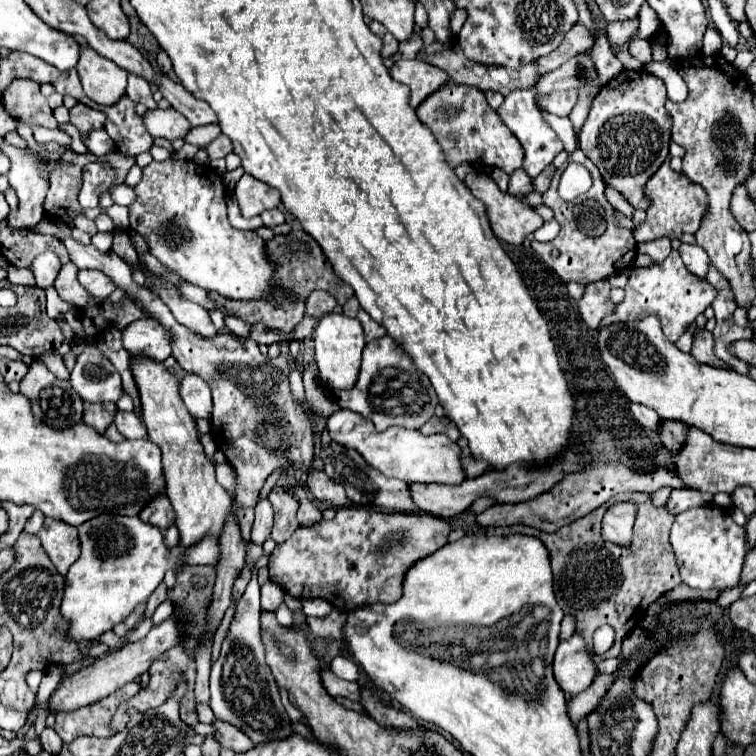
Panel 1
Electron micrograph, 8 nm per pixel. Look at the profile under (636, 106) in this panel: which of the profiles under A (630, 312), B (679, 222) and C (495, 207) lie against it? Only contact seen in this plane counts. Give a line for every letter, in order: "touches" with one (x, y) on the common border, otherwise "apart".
A: apart
B: touches (648, 179)
C: apart

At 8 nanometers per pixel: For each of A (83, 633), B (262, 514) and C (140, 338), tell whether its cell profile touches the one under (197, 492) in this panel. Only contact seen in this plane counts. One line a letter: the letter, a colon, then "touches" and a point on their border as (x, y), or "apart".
A: touches (198, 542)
B: apart
C: touches (147, 358)

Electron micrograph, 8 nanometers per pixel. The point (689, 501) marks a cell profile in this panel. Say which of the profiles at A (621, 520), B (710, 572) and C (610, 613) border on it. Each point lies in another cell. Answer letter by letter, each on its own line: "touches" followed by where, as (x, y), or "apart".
A: apart
B: touches (694, 507)
C: touches (670, 511)

